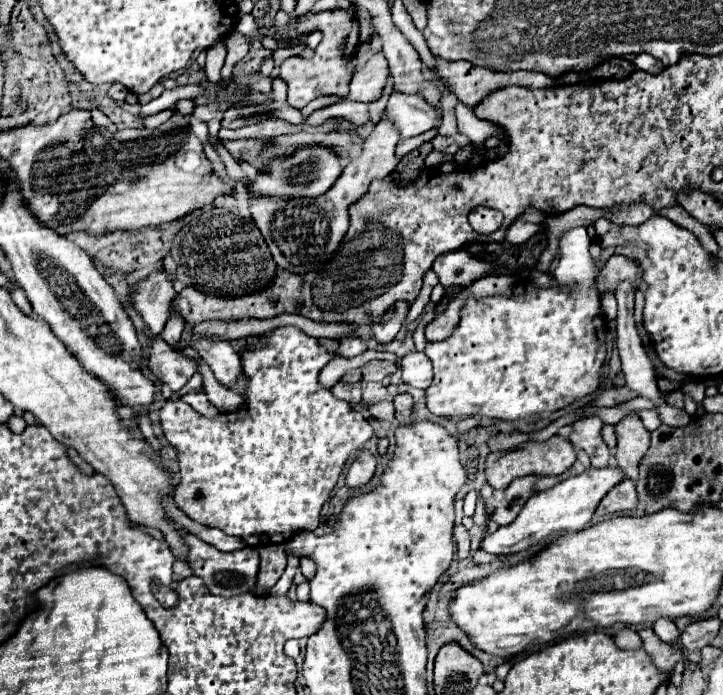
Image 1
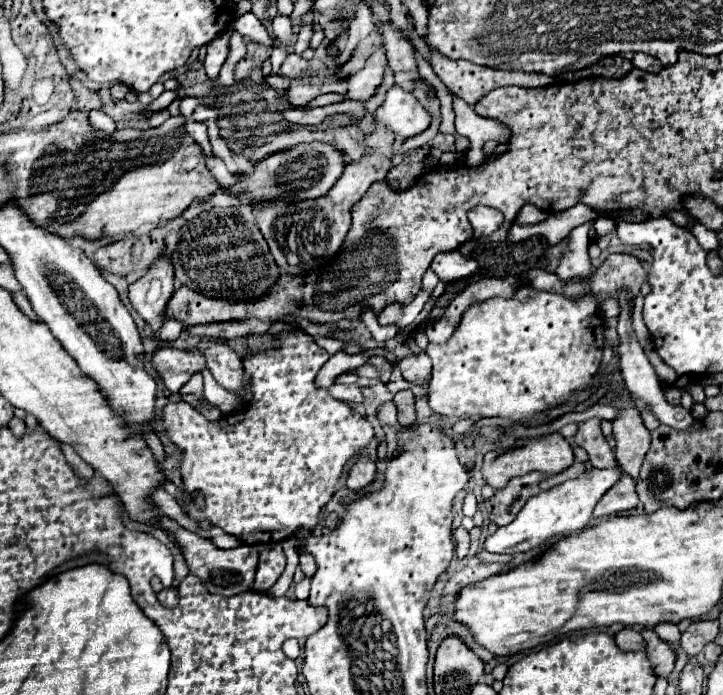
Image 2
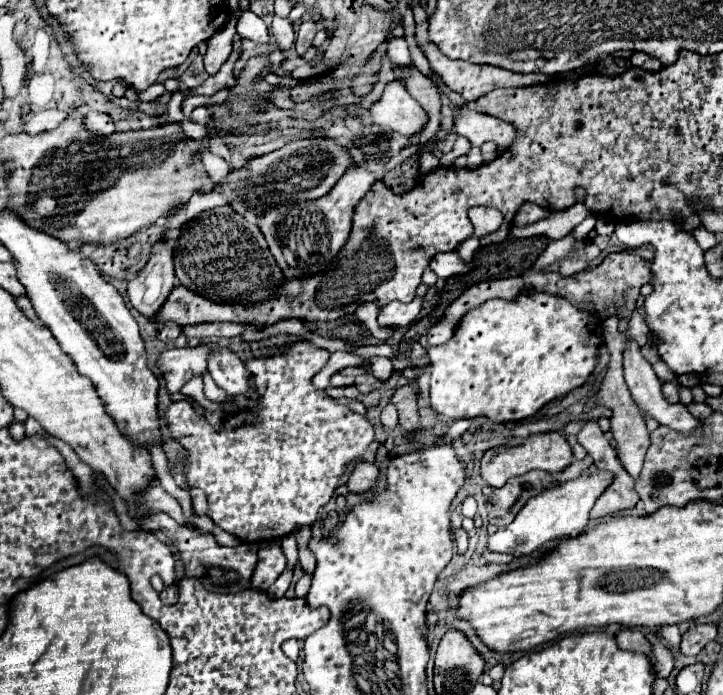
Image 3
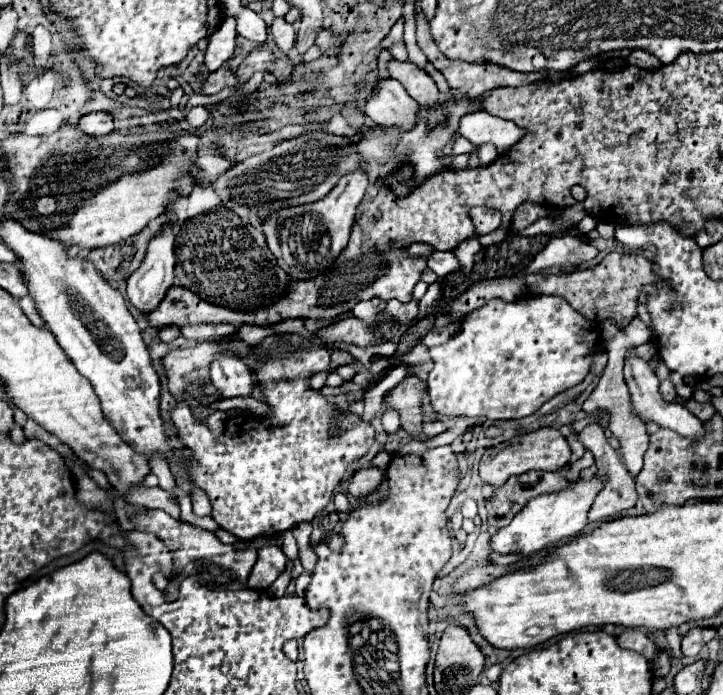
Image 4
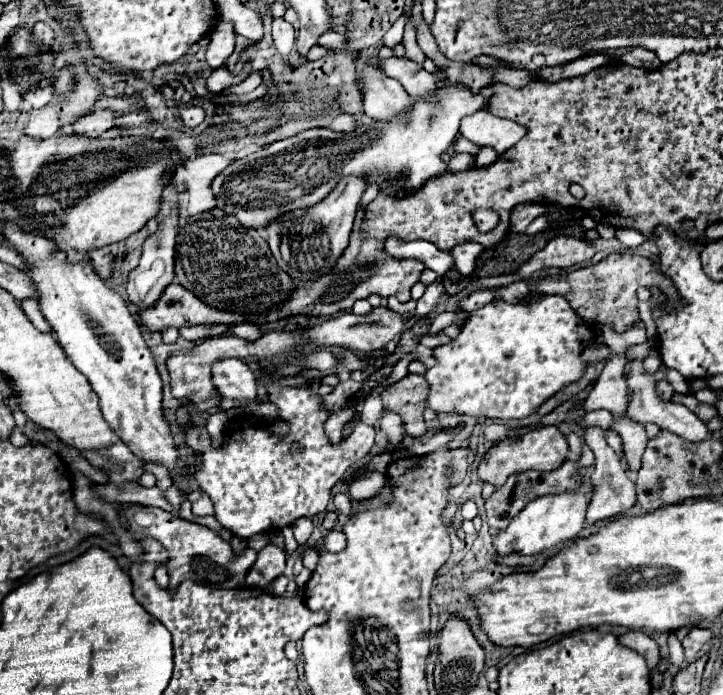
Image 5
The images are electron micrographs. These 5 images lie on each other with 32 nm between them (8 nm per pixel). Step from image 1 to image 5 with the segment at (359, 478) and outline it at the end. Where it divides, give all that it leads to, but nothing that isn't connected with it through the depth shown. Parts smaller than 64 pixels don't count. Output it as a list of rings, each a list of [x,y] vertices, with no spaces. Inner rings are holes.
[[[380,472],[362,474],[360,478],[356,478],[356,480],[350,484],[350,496],[352,496],[356,502],[370,500],[370,498],[374,498],[378,492],[382,492],[384,484],[386,484],[386,476],[380,474]]]

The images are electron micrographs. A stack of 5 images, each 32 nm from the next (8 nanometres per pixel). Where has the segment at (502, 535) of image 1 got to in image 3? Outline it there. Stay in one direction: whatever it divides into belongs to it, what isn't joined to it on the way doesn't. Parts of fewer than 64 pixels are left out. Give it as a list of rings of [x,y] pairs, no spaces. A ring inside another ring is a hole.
[[[594,472],[590,476],[580,476],[576,480],[564,482],[560,488],[542,492],[540,496],[526,502],[526,506],[516,514],[512,524],[498,528],[488,538],[488,550],[490,552],[502,552],[502,554],[530,554],[552,540],[572,538],[582,534],[586,524],[590,522],[588,514],[596,502],[596,498],[604,492],[604,488],[610,484],[612,474],[610,472]]]

